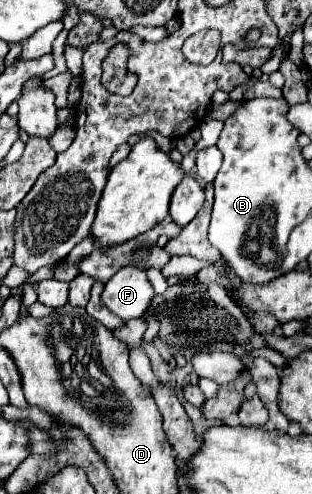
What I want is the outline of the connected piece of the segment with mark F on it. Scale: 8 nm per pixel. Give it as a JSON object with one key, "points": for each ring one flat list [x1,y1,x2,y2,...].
{"points":[[134,266,120,268,106,284,102,292,102,304,120,316,122,320,140,318,154,296,146,272]]}

